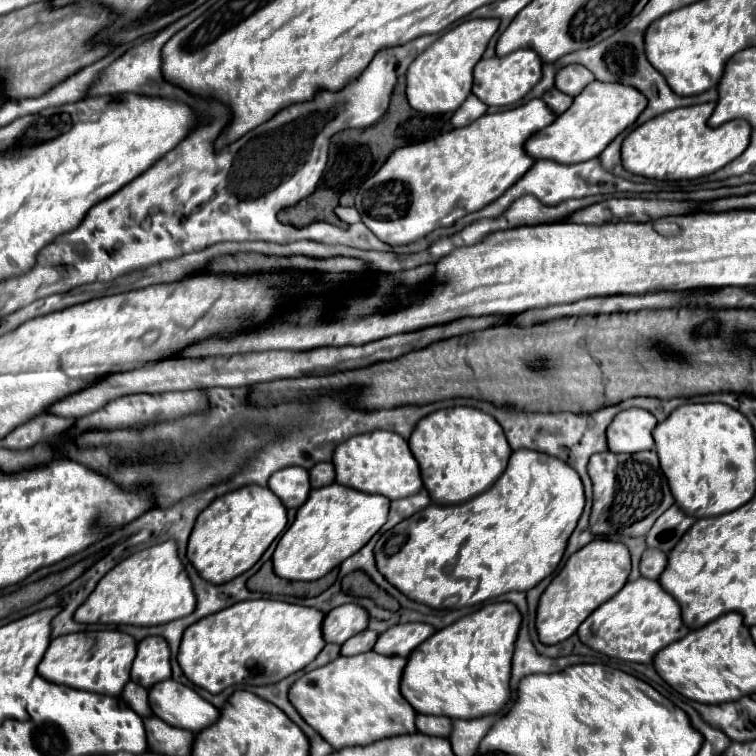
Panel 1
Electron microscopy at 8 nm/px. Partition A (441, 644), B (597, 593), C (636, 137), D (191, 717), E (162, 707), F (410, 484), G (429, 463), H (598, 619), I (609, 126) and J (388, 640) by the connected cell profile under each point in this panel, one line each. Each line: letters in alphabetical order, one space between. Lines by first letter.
A
B
C
D E
F
G
H
I
J

